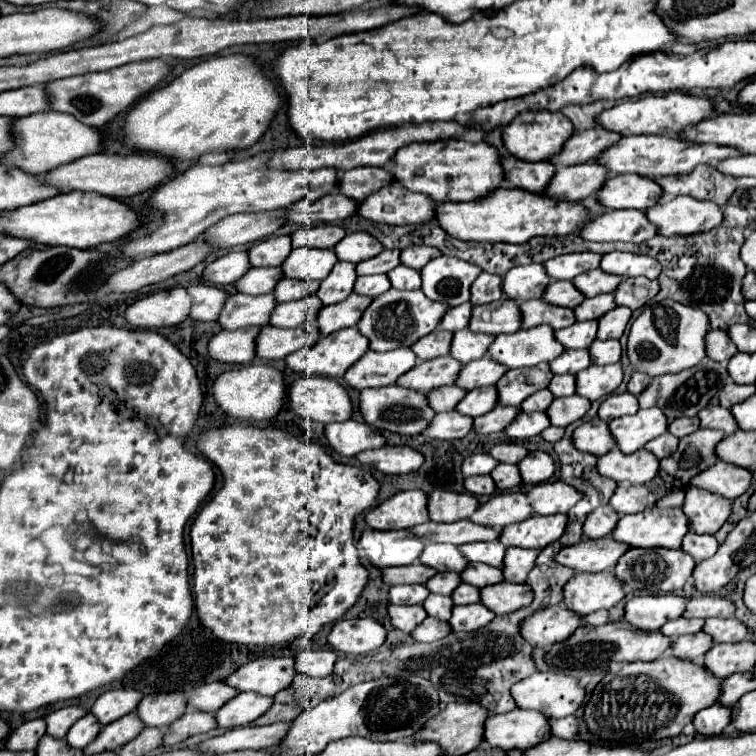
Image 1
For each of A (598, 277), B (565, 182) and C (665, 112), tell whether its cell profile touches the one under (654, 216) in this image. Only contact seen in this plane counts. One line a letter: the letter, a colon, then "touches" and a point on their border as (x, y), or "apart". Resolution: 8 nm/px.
A: apart
B: apart
C: apart

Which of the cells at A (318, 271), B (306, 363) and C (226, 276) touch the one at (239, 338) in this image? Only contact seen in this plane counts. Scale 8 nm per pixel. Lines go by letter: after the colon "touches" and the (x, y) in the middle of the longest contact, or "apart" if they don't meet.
A: apart
B: apart
C: apart

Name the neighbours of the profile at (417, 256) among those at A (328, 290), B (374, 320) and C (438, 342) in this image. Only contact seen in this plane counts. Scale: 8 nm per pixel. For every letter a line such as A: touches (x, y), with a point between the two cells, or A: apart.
A: apart
B: apart
C: apart

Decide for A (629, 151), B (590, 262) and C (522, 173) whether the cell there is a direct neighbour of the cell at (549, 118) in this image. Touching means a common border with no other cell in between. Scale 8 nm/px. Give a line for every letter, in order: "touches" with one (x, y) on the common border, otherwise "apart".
A: apart
B: apart
C: touches (525, 159)

